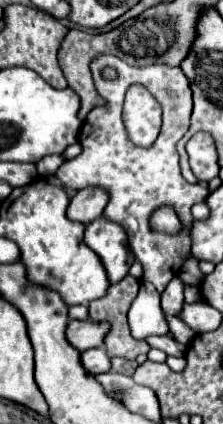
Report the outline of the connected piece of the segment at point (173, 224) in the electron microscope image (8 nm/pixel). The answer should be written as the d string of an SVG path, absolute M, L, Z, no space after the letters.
M160 206L154 210L154 214L150 216L150 228L154 232L162 232L162 234L176 234L182 228L182 222L176 214L174 208L170 206Z

